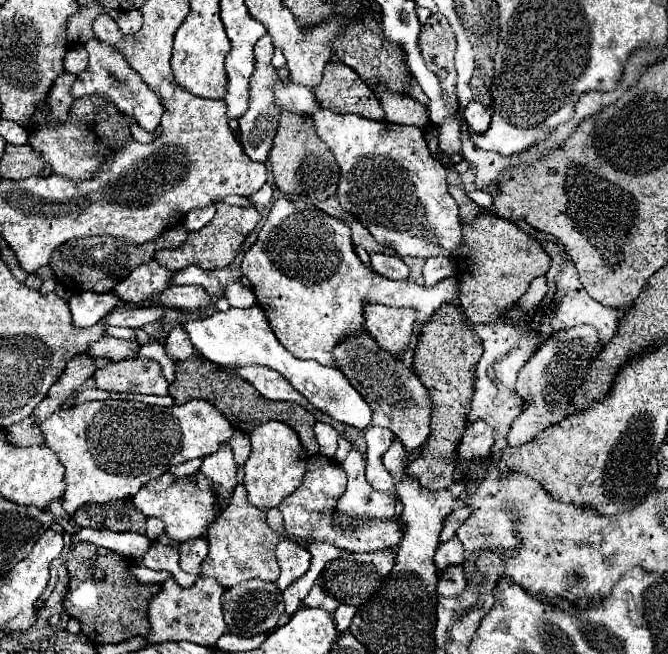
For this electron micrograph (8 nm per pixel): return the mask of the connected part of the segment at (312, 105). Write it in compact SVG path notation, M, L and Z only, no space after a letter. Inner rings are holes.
M280 81L273 85L273 89L274 103L284 111L308 115L318 109L314 93L304 85L296 85L294 81Z

